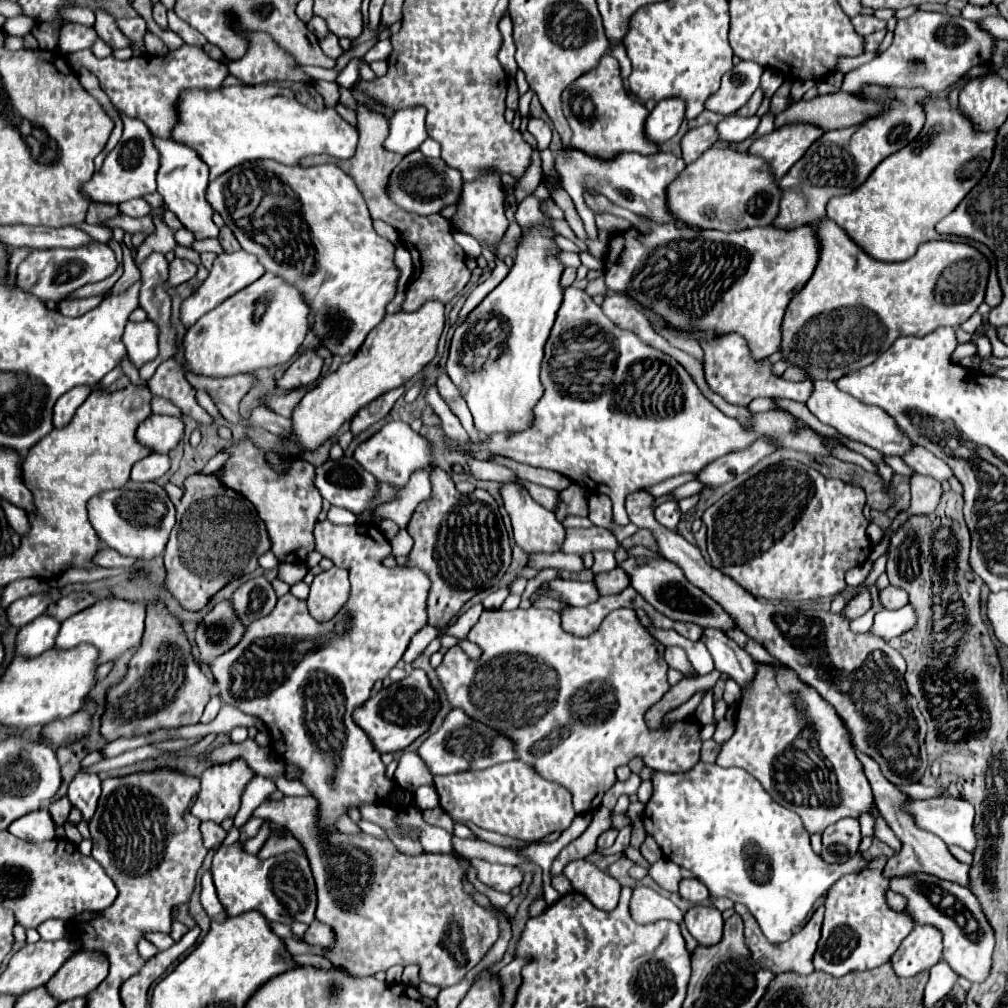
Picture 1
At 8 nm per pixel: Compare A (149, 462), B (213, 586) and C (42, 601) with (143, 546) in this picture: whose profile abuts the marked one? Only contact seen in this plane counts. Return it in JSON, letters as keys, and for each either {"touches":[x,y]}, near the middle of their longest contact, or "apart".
{"A":{"touches":[141,481]},"B":{"touches":[170,531]},"C":"apart"}

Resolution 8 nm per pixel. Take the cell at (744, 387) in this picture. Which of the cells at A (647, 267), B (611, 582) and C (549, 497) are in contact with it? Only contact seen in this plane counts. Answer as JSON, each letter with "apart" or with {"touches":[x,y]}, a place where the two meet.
{"A":{"touches":[745,341]},"B":"apart","C":"apart"}

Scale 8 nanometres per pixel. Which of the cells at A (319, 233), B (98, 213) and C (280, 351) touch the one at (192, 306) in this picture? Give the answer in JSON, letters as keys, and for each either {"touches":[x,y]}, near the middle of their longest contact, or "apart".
{"A":{"touches":[256,258]},"B":"apart","C":{"touches":[226,299]}}

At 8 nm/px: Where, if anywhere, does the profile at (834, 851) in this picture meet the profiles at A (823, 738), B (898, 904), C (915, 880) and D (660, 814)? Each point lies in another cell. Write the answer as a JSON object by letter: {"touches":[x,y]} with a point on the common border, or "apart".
{"A":{"touches":[837,821]},"B":"apart","C":"apart","D":{"touches":[837,862]}}

